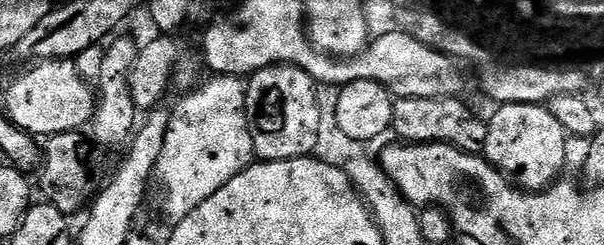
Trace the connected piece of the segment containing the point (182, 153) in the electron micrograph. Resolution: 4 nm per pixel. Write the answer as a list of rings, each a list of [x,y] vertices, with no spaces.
[[[221,75],[212,77],[209,83],[201,85],[197,91],[192,91],[176,108],[171,108],[166,129],[166,145],[162,145],[162,157],[156,162],[155,178],[160,179],[160,187],[164,190],[164,215],[169,219],[169,224],[175,225],[194,209],[206,197],[218,193],[222,185],[234,181],[238,173],[252,166],[256,159],[256,150],[250,137],[248,128],[248,110],[244,92],[246,83],[243,78],[234,75]]]

